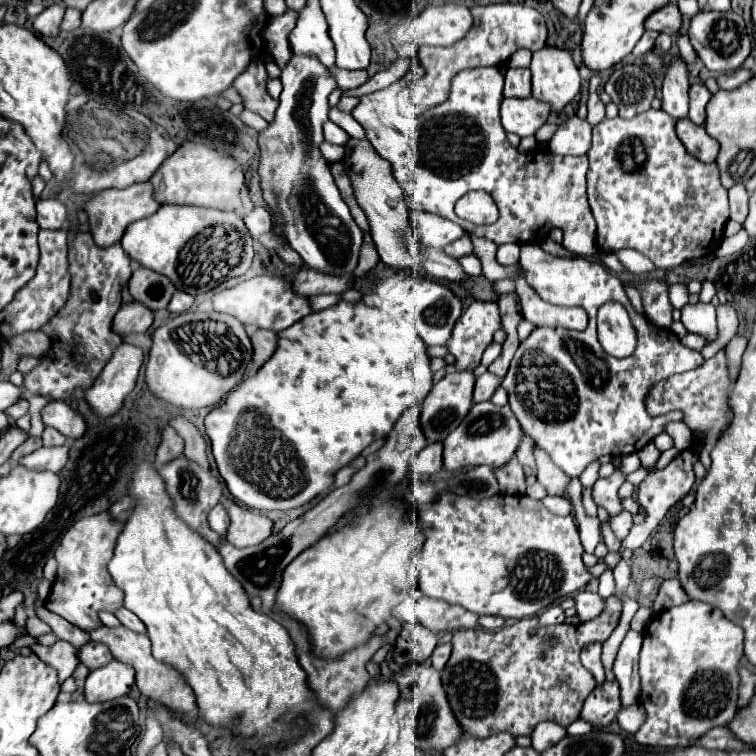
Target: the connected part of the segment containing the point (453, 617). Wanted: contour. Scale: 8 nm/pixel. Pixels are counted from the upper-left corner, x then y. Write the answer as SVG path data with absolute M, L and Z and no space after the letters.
M432 597L418 599L412 613L418 621L422 621L434 633L478 627L478 615L468 613L468 609L460 605L450 605Z

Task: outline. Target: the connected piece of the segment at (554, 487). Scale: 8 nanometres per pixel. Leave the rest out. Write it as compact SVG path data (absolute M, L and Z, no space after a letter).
M534 445L532 449L536 457L538 481L546 487L548 495L566 495L566 487L570 483L566 473L558 465L554 465L554 461L548 457L548 453L544 453L544 449L540 449L538 445Z

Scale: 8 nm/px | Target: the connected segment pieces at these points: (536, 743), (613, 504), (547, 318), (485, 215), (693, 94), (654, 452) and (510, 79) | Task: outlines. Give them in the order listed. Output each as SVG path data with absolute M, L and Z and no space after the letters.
M542 721L540 725L536 725L536 729L532 733L532 747L538 753L544 753L544 749L550 749L562 737L566 737L566 727L558 725L554 721Z
M618 465L608 479L598 479L594 483L594 501L602 505L610 513L610 517L618 515L624 509L618 499L618 489L624 481L626 481L626 475L622 473L622 465Z
M524 277L516 279L516 291L520 295L524 317L532 321L536 327L548 325L548 327L564 327L564 329L576 329L576 331L586 329L588 315L582 307L560 307L560 305L550 305L542 301L538 293L526 283Z
M474 191L474 193L464 195L456 203L456 213L458 213L458 217L468 219L478 225L494 223L498 219L498 207L492 201L492 197L484 191Z
M694 83L694 85L690 85L688 95L690 95L690 111L688 111L688 117L696 125L704 125L704 121L706 121L704 109L706 109L706 103L710 101L710 97L712 97L710 91L706 89L704 83Z
M650 441L648 445L644 445L640 451L638 451L638 455L640 455L640 461L642 461L642 465L646 467L646 469L654 469L656 467L656 461L658 461L658 457L660 457L660 451L656 449L656 445Z
M508 69L504 97L530 97L530 95L532 95L532 83L528 69Z

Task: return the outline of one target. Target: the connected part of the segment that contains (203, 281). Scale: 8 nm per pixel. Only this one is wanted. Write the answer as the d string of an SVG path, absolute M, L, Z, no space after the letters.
M162 205L154 215L132 223L122 241L122 249L142 267L166 275L176 289L190 295L206 293L226 281L230 271L240 265L252 237L244 221L234 213L222 213L204 207Z

